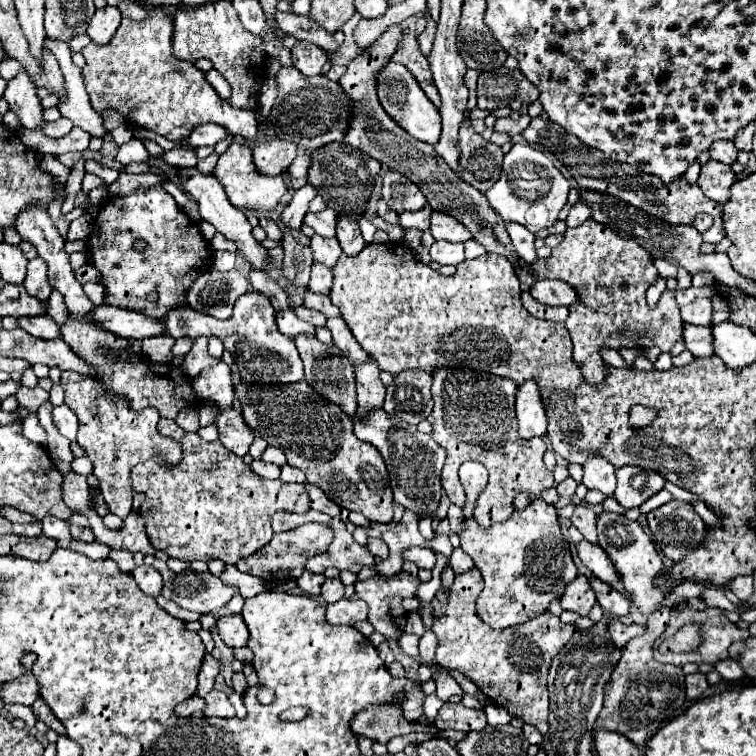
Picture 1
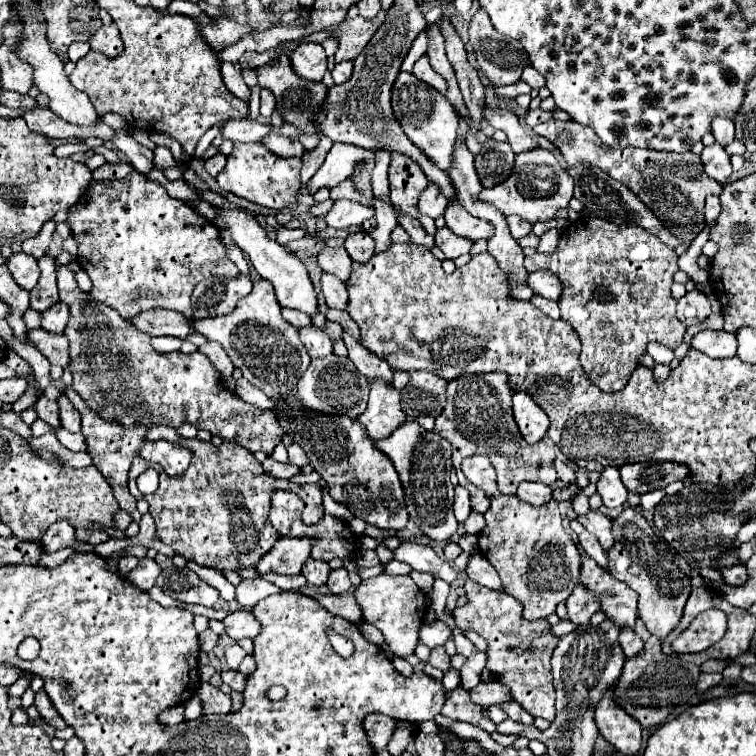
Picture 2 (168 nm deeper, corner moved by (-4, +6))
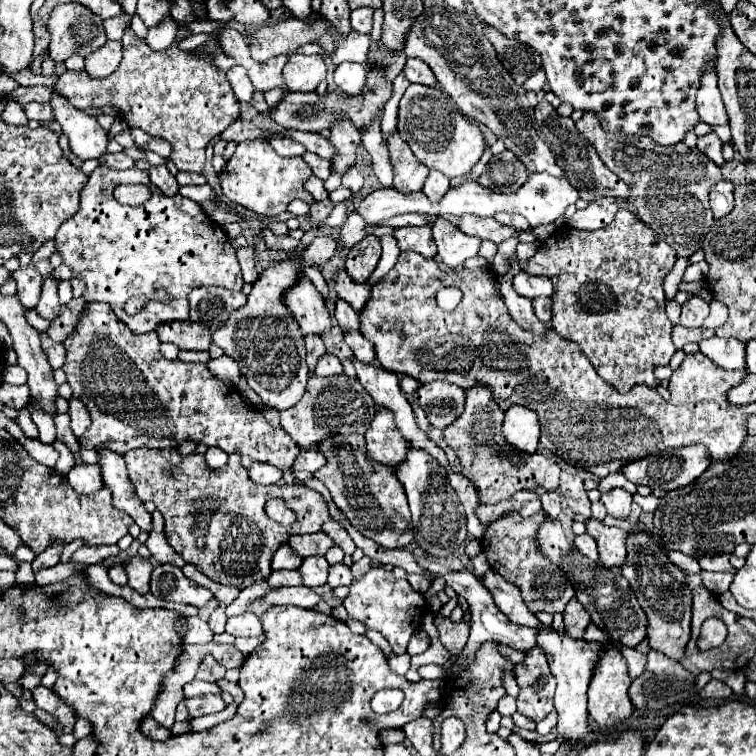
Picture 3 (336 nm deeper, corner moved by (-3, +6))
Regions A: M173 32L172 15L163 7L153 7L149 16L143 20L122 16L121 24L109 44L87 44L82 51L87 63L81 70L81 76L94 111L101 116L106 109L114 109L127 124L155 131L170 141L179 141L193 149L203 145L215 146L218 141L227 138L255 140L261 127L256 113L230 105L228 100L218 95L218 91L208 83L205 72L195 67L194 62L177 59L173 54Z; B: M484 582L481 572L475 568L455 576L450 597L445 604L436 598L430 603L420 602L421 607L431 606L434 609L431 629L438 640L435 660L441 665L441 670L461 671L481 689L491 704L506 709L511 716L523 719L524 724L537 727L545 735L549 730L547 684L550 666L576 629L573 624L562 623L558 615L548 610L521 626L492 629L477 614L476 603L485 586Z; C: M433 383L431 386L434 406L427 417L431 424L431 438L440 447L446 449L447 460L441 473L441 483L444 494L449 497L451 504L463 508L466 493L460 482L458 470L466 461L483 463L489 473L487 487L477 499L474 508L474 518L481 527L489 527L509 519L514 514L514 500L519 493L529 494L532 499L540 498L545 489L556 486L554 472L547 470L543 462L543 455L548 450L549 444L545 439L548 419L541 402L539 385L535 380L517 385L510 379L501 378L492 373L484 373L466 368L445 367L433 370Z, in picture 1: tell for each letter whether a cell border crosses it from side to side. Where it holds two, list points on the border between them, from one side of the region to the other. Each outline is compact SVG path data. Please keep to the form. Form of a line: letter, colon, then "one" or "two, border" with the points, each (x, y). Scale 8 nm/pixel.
A: two, border (231, 137), (220, 124), (209, 122), (197, 125), (180, 142)
B: one
C: two, border (518, 385), (514, 394), (514, 413), (517, 431), (525, 438), (544, 437)

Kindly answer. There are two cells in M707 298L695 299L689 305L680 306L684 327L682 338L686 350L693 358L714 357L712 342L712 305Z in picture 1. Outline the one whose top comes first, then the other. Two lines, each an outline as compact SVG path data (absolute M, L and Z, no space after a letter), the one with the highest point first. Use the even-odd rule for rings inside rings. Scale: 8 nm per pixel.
M707 298L695 299L689 305L680 306L680 316L684 324L693 326L712 326L712 305Z
M684 324L682 338L693 358L714 357L712 326Z

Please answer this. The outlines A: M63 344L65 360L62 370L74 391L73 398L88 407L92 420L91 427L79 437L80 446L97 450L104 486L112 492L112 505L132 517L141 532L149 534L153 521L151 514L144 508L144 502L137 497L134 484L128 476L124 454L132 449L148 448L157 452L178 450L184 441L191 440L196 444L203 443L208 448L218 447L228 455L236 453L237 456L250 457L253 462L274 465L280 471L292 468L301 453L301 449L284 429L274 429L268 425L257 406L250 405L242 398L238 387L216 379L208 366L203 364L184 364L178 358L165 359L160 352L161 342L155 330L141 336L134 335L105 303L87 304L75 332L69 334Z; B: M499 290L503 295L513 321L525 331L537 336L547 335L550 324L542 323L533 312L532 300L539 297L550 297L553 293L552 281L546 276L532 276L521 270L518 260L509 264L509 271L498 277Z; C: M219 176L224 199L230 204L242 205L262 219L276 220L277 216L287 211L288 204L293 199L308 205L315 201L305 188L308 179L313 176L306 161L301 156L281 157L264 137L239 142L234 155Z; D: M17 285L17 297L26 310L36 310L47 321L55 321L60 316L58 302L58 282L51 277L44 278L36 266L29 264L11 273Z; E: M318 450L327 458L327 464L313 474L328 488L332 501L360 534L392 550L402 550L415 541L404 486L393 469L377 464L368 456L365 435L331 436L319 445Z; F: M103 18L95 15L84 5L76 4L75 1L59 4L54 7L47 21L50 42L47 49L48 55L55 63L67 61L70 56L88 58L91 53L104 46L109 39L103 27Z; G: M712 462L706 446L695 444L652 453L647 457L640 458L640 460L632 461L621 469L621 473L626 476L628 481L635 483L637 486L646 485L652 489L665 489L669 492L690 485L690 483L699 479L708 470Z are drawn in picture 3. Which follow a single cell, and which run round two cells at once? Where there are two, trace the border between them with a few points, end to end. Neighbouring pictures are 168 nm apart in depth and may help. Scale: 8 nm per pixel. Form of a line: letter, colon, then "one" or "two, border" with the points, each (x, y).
A: two, border (97, 450), (104, 449), (123, 456)
B: two, border (520, 270), (510, 279), (511, 287), (518, 294), (531, 300)
C: one
D: two, border (43, 279), (40, 294), (35, 309)
E: one
F: one
G: one

